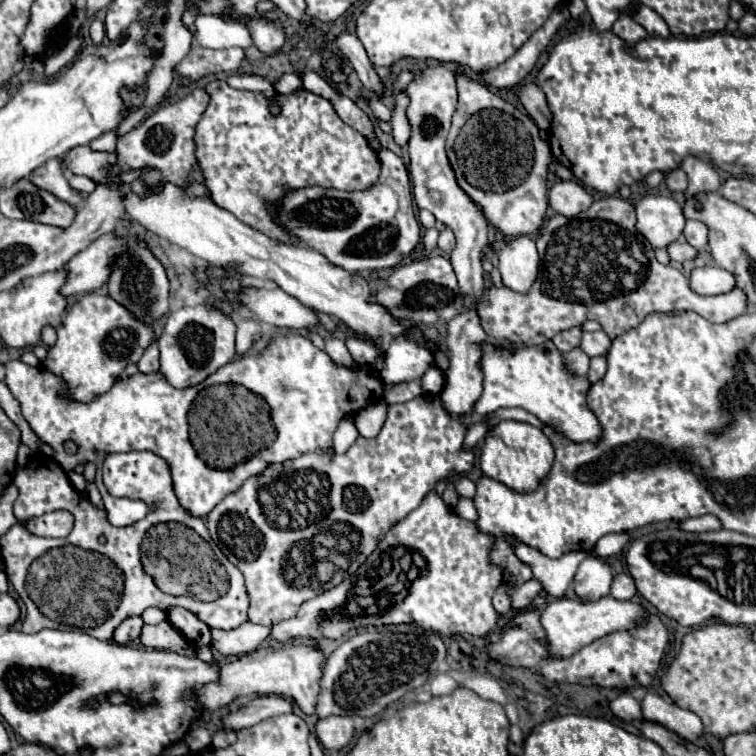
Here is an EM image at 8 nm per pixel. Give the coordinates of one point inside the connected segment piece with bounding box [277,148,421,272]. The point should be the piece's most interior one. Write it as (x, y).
(375, 229)

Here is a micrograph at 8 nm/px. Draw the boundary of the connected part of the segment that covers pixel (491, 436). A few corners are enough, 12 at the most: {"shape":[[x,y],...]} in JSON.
{"shape":[[527,422],[487,430],[481,470],[531,492],[553,464],[553,444]]}

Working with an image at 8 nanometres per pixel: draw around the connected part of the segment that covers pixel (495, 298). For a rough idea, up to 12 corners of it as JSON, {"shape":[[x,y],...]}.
{"shape":[[603,196],[535,236],[531,292],[489,284],[481,328],[537,346],[651,312],[727,322],[739,288],[699,296],[655,260],[635,208]]}

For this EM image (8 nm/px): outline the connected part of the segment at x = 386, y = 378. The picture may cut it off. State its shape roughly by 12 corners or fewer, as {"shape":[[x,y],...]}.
{"shape":[[395,338],[377,370],[385,384],[419,380],[433,354]]}

